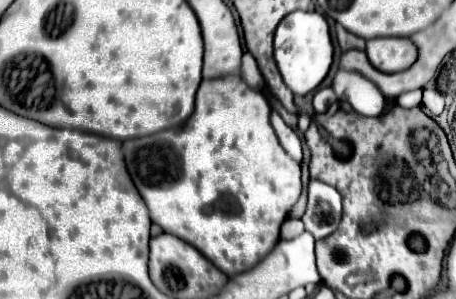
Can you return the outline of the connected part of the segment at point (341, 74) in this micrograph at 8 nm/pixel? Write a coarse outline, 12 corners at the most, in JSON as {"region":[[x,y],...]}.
{"region":[[337,71],[339,99],[365,117],[385,111],[383,93],[357,71]]}

